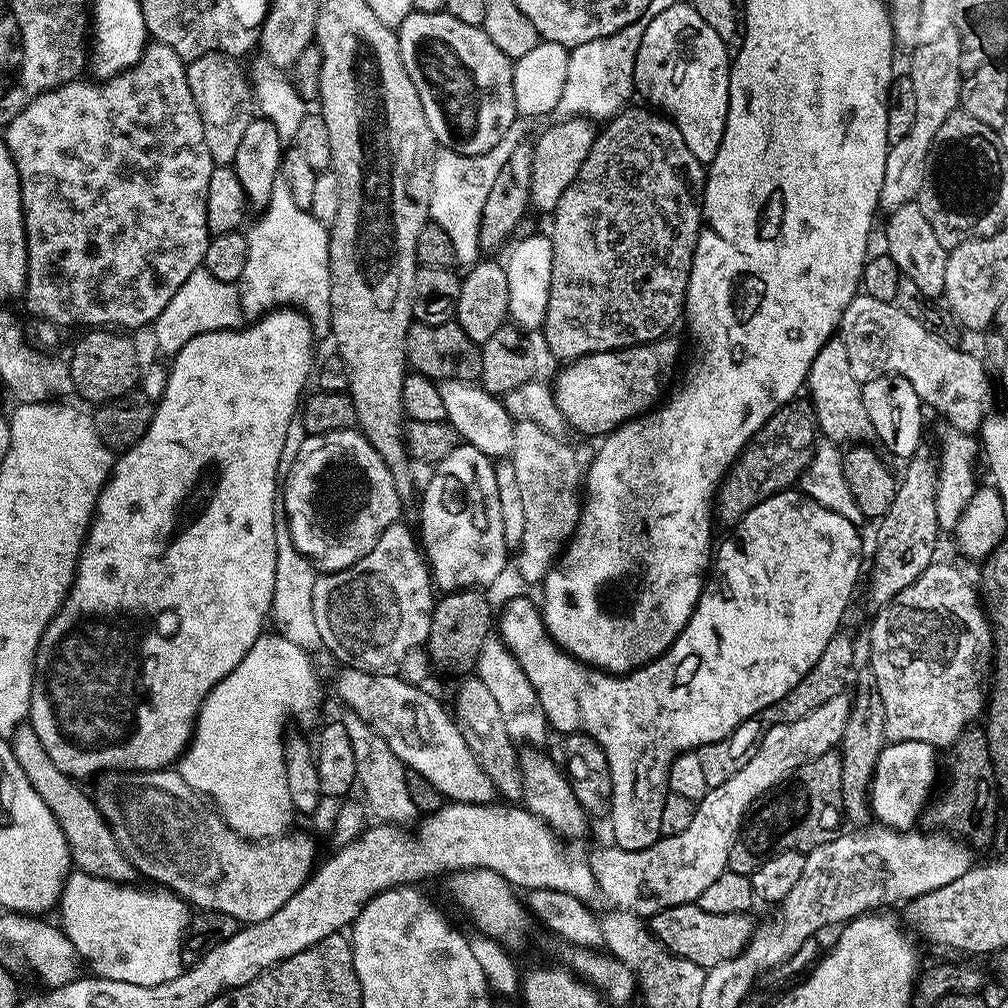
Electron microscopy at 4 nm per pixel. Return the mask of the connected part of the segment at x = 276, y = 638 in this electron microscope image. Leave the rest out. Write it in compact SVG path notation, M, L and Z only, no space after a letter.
M261 634L246 658L242 658L242 662L210 690L196 717L192 738L187 741L186 751L178 761L178 771L186 783L211 801L239 836L253 842L267 842L285 835L289 831L288 823L294 817L290 786L286 782L284 719L296 715L312 720L320 708L320 680L312 665L313 657L280 635L268 635Z

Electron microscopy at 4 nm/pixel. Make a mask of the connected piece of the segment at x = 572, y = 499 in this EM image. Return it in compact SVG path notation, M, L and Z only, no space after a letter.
M516 420L512 425L510 459L522 494L522 511L526 514L522 542L514 552L514 564L516 560L516 572L528 584L539 585L548 575L580 521L582 464L576 461L575 450L564 442L529 420Z

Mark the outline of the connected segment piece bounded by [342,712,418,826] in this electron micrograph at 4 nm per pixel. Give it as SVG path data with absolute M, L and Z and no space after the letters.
M348 712L345 715L342 718L342 722L346 726L346 734L350 737L350 746L354 749L356 782L359 791L364 791L362 800L366 805L367 811L371 815L373 812L376 815L375 819L382 824L394 824L397 826L415 825L418 820L418 813L413 800L410 798L410 789L406 787L409 769L405 768L404 763L398 758L398 754L394 754L394 750L390 750L390 745L386 742L386 738L382 738L382 734L378 734L378 730L374 730L366 722L362 722L362 718L354 713Z

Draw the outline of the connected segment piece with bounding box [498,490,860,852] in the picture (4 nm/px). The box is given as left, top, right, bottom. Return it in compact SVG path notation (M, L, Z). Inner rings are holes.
M785 490L776 492L770 498L766 498L758 506L754 506L741 518L740 523L735 525L736 540L728 540L724 545L717 547L714 559L710 565L710 575L707 577L704 589L700 591L700 597L696 608L692 612L690 622L678 634L676 641L664 651L663 656L657 660L651 660L649 664L643 664L641 668L633 672L623 674L609 674L598 668L592 668L576 660L569 652L563 652L548 636L544 625L541 609L528 596L516 596L504 608L504 613L498 616L498 632L502 641L512 652L518 662L518 666L525 671L526 678L534 688L538 702L541 703L545 717L548 719L549 729L560 731L560 734L579 734L589 736L602 746L606 754L606 762L610 766L610 778L612 779L612 803L610 805L610 817L612 816L612 836L615 847L622 850L646 850L654 841L659 840L660 835L660 811L664 805L664 797L668 792L668 771L672 760L682 752L691 752L702 744L724 740L744 720L751 720L757 714L763 713L771 704L777 704L782 697L802 682L802 678L816 665L820 655L826 650L826 642L834 638L836 632L841 631L840 619L852 600L852 591L856 588L856 579L860 576L860 536L857 525L851 524L842 514L834 514L834 510L826 510L818 502L804 495L800 490Z

